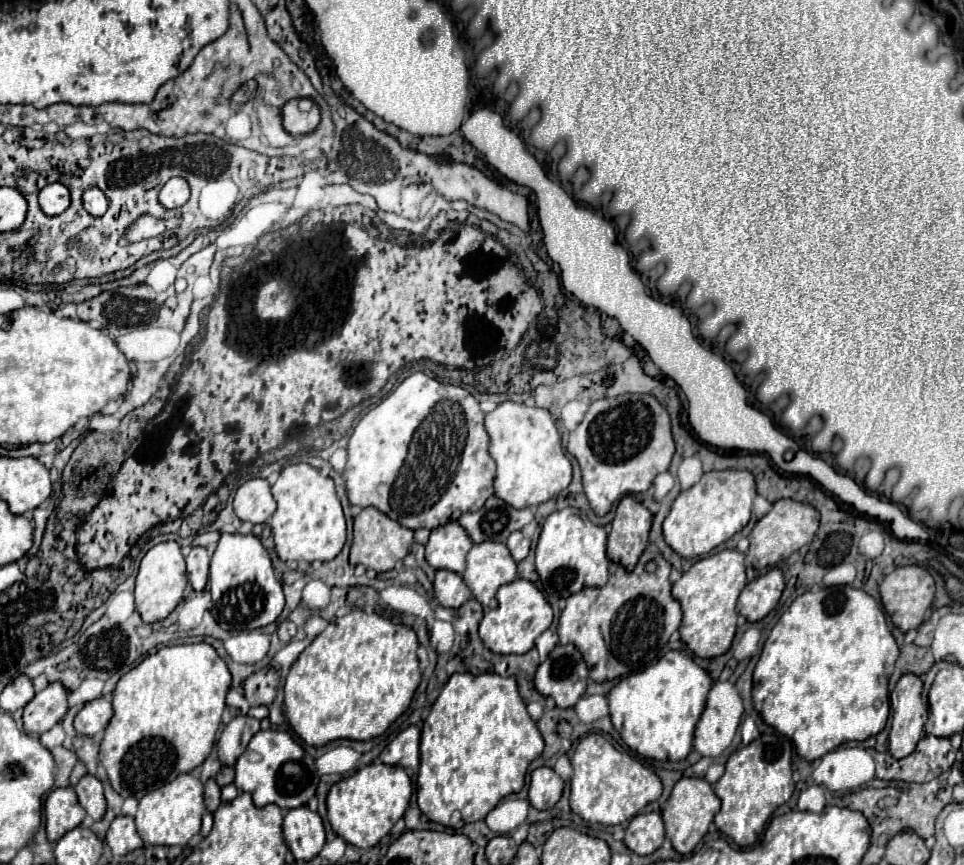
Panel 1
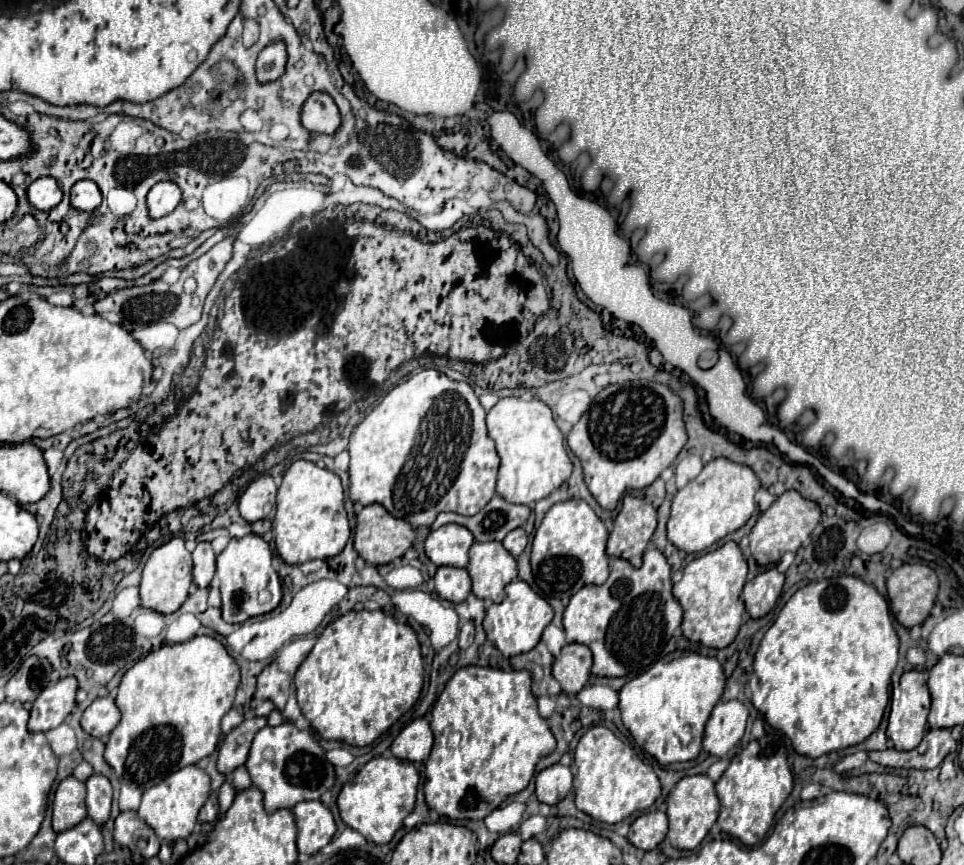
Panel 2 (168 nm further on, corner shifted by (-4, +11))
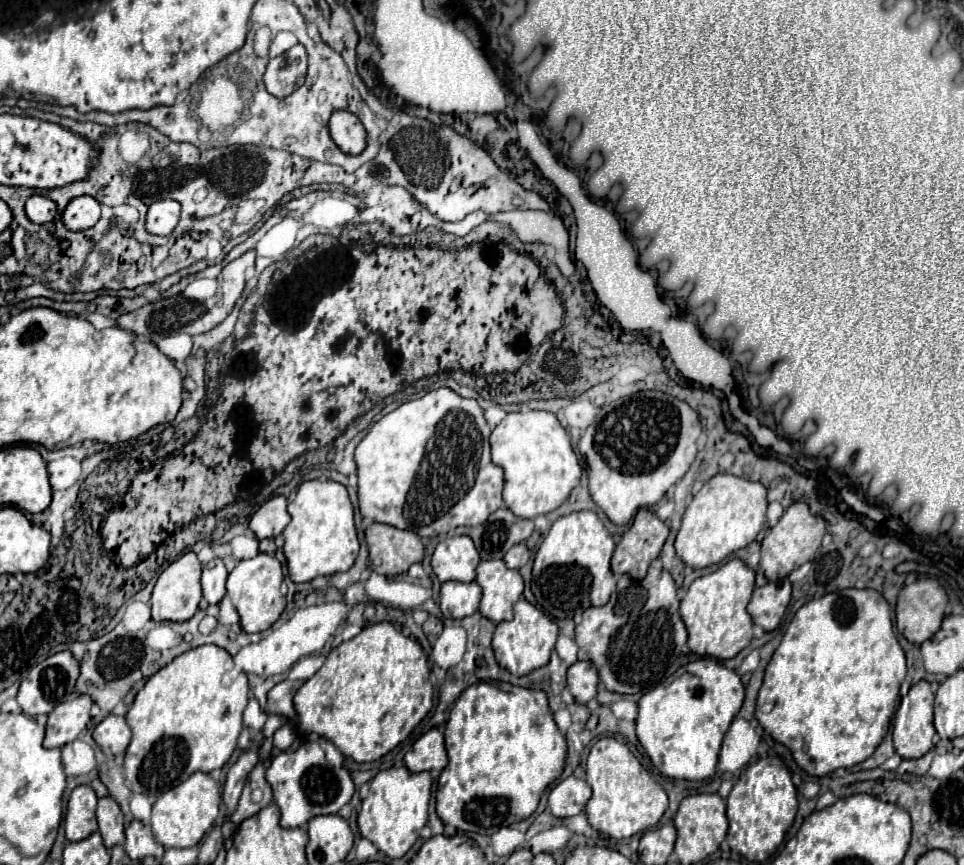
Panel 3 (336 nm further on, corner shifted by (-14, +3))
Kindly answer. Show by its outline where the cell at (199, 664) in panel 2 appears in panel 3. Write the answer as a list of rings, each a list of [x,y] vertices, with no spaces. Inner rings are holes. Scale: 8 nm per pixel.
[[[218,645],[194,647],[148,677],[126,713],[126,721],[132,729],[132,741],[124,753],[124,775],[130,789],[134,793],[158,797],[184,783],[196,771],[210,773],[220,769],[236,749],[236,739],[242,729],[242,713],[248,703],[248,691],[246,675],[234,671],[232,655]]]

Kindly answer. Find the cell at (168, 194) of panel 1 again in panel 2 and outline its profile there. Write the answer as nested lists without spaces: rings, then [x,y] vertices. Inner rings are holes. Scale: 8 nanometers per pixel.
[[[160,181],[156,183],[150,193],[146,195],[146,203],[148,203],[148,213],[152,219],[160,219],[168,213],[172,213],[176,209],[176,205],[182,199],[182,191],[178,185],[174,185],[172,181]]]

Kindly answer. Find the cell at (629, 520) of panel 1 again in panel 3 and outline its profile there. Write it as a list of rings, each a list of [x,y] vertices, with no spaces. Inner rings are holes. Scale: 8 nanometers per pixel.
[[[640,509],[634,517],[632,527],[622,535],[620,543],[616,545],[616,551],[612,555],[612,571],[616,575],[626,573],[632,579],[644,579],[650,563],[660,555],[666,537],[668,537],[668,525],[662,519],[658,519],[650,509]]]

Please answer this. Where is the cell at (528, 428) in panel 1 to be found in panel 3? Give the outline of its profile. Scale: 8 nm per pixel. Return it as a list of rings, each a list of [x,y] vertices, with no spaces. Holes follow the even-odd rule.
[[[518,411],[494,427],[492,461],[504,469],[504,503],[518,517],[534,519],[558,509],[570,491],[580,483],[580,463],[572,449],[570,435],[548,411]]]

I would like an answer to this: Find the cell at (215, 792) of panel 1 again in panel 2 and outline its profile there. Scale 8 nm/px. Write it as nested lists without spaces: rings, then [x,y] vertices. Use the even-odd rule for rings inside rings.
[[[210,797],[206,801],[206,805],[200,809],[200,815],[198,815],[198,823],[212,823],[216,821],[216,815],[218,815],[218,799],[216,797]]]

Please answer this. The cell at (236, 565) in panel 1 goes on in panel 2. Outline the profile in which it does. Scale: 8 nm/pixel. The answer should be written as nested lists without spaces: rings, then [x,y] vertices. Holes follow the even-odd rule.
[[[254,533],[242,539],[230,539],[228,547],[216,557],[216,575],[220,579],[222,617],[228,623],[244,623],[250,617],[270,613],[282,599],[280,579],[272,569],[272,549]]]

